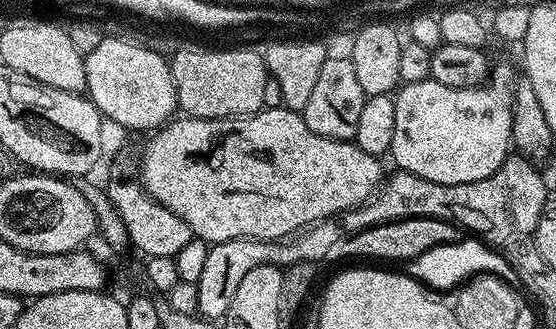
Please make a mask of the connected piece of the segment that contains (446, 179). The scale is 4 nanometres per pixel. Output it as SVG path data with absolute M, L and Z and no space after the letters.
M497 70L492 72L488 85L479 87L451 89L447 85L439 85L439 81L432 77L427 81L404 84L396 92L393 101L395 133L391 136L391 159L397 162L396 166L400 170L415 173L415 177L423 177L439 185L463 185L471 181L483 181L483 177L491 177L491 173L495 173L495 169L499 169L499 165L503 165L503 161L511 154L514 86L514 76Z

